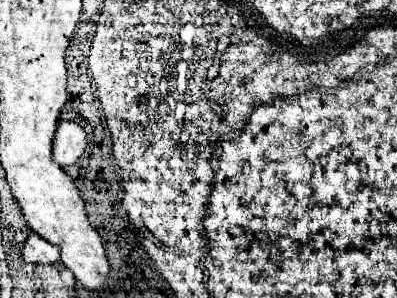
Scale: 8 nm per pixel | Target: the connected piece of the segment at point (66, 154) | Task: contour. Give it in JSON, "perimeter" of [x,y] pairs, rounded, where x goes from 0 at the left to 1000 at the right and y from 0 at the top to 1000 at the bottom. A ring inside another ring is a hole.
{"perimeter":[[[156,403],[136,450],[136,537],[151,557],[186,550],[217,497],[217,443],[191,416]]]}

